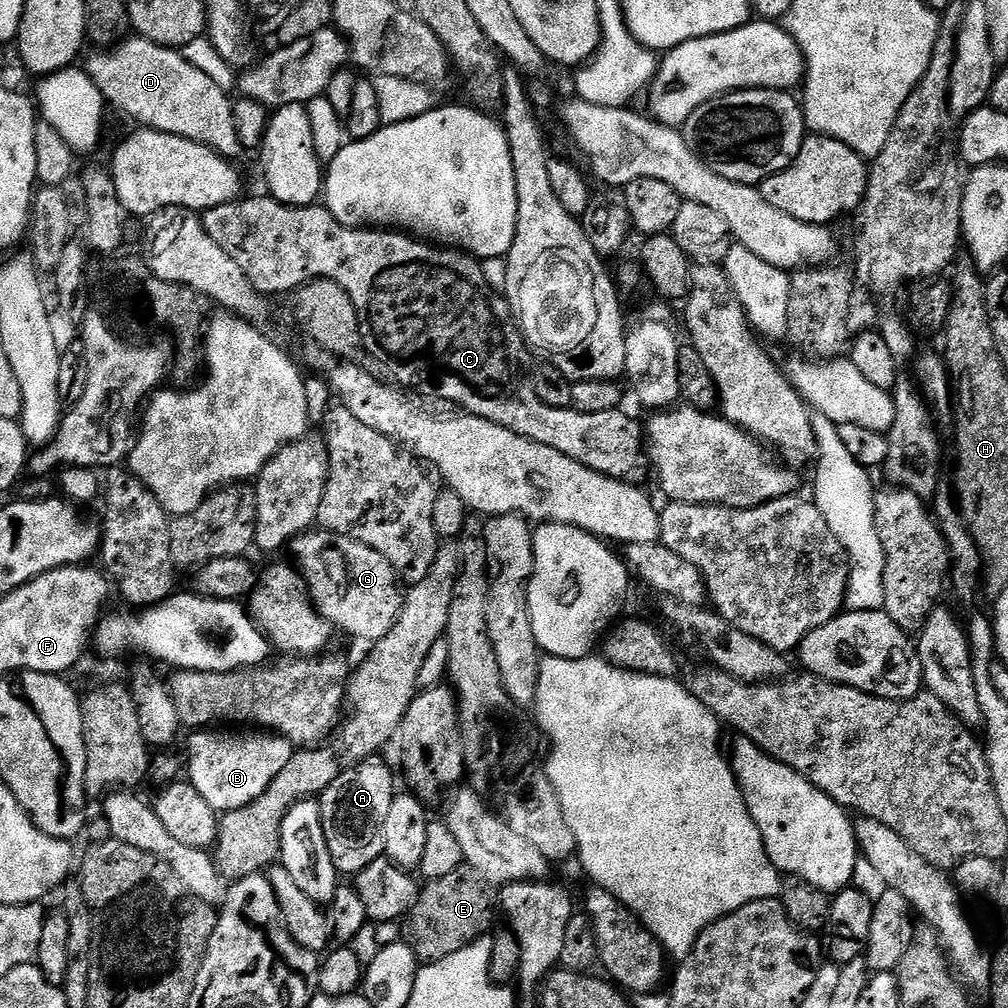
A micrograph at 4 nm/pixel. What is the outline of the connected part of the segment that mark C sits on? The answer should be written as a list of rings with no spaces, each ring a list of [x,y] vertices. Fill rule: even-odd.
[[[267,194],[246,196],[226,202],[222,206],[203,209],[202,219],[204,221],[204,229],[210,234],[210,238],[214,238],[214,242],[218,242],[218,246],[222,246],[222,250],[226,250],[226,254],[230,254],[230,258],[234,258],[234,262],[238,262],[238,266],[242,266],[242,274],[246,274],[246,278],[250,278],[250,282],[255,288],[264,293],[265,296],[275,298],[279,292],[295,293],[297,288],[300,288],[303,284],[310,283],[311,280],[322,279],[338,282],[338,286],[342,286],[342,290],[346,290],[346,294],[350,294],[350,298],[358,310],[363,347],[365,349],[368,347],[372,351],[373,358],[381,360],[396,375],[397,381],[395,380],[395,383],[397,385],[404,386],[404,383],[409,380],[414,387],[421,388],[422,391],[429,392],[432,396],[441,396],[442,399],[449,400],[452,404],[457,404],[460,407],[457,409],[463,410],[469,416],[477,416],[483,420],[489,420],[506,430],[514,430],[514,434],[530,438],[542,446],[550,446],[550,450],[558,450],[558,454],[566,454],[566,458],[574,458],[574,462],[582,462],[582,466],[586,466],[595,472],[600,472],[603,476],[609,476],[615,480],[621,480],[627,484],[637,486],[643,485],[645,483],[643,480],[647,476],[649,479],[650,461],[646,451],[646,428],[643,423],[639,424],[634,417],[627,416],[624,410],[620,408],[606,410],[602,414],[582,414],[581,412],[575,412],[573,408],[546,406],[546,402],[542,402],[542,398],[538,398],[538,394],[532,385],[530,363],[528,364],[529,345],[525,341],[523,332],[520,331],[519,323],[507,299],[497,289],[490,286],[479,259],[473,258],[460,250],[445,250],[443,247],[421,242],[411,235],[401,234],[396,230],[347,228],[342,226],[342,222],[338,222],[338,218],[334,218],[334,214],[330,214],[328,209],[323,206],[295,208],[289,204],[278,202],[274,197]]]

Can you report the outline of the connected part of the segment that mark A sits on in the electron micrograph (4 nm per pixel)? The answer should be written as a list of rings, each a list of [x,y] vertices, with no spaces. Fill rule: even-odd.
[[[380,758],[364,760],[346,770],[319,797],[326,846],[337,873],[355,874],[384,856],[384,827],[390,802],[398,795],[396,780]]]

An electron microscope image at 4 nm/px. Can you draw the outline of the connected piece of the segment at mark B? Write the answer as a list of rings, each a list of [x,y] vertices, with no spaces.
[[[196,730],[189,736],[192,737],[188,740],[188,760],[186,756],[187,779],[217,814],[233,812],[254,803],[271,786],[274,778],[282,774],[294,751],[287,738],[268,730]]]

